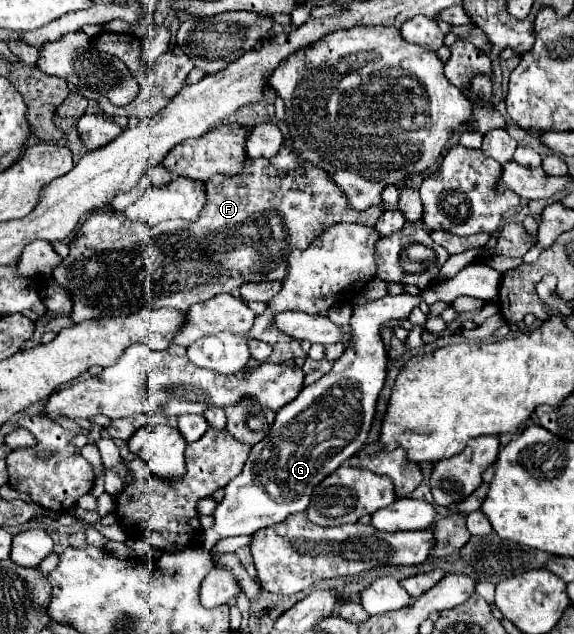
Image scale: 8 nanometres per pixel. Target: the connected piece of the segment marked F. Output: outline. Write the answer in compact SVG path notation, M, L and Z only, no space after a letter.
M248 159L244 173L236 177L212 177L206 181L208 205L196 221L164 221L154 225L154 231L144 221L130 221L120 211L98 209L82 223L74 239L68 243L70 255L54 269L58 285L72 293L74 311L72 321L80 323L86 319L122 317L138 313L146 307L176 307L186 311L190 305L204 303L218 293L232 293L242 283L260 281L282 281L286 277L286 257L292 249L306 249L318 233L326 227L346 219L348 223L376 225L384 213L384 205L372 205L370 209L358 211L348 205L346 195L338 185L314 163L302 161L294 171L276 169L268 159Z

